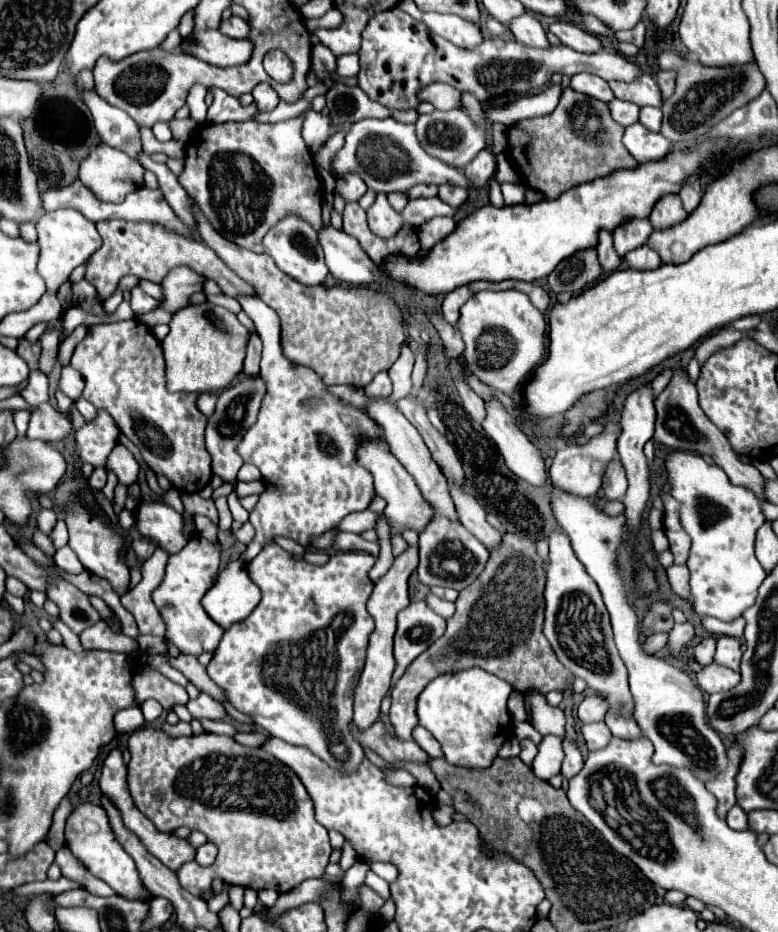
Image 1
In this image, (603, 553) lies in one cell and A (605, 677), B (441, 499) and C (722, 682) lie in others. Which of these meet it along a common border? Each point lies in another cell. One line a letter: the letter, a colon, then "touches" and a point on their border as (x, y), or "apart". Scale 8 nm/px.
A: touches (611, 628)
B: apart
C: touches (698, 685)

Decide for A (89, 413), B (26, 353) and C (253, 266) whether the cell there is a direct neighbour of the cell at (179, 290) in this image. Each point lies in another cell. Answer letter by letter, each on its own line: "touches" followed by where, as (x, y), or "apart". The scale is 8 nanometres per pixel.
A: apart
B: apart
C: apart

